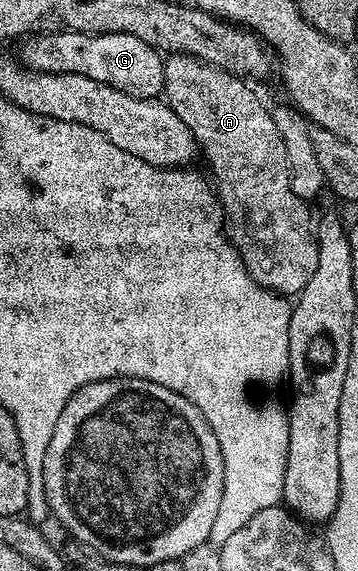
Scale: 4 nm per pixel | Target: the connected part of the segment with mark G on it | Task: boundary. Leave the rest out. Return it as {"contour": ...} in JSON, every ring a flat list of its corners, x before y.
{"contour":[[62,32,61,34,37,34,23,39,18,55,19,61,29,70,37,74,81,74,90,76,90,80,98,80,102,86,118,88,126,92,126,96,135,98,159,99,164,93,164,58,157,51,138,40,138,36,129,34,79,34,78,32]]}

